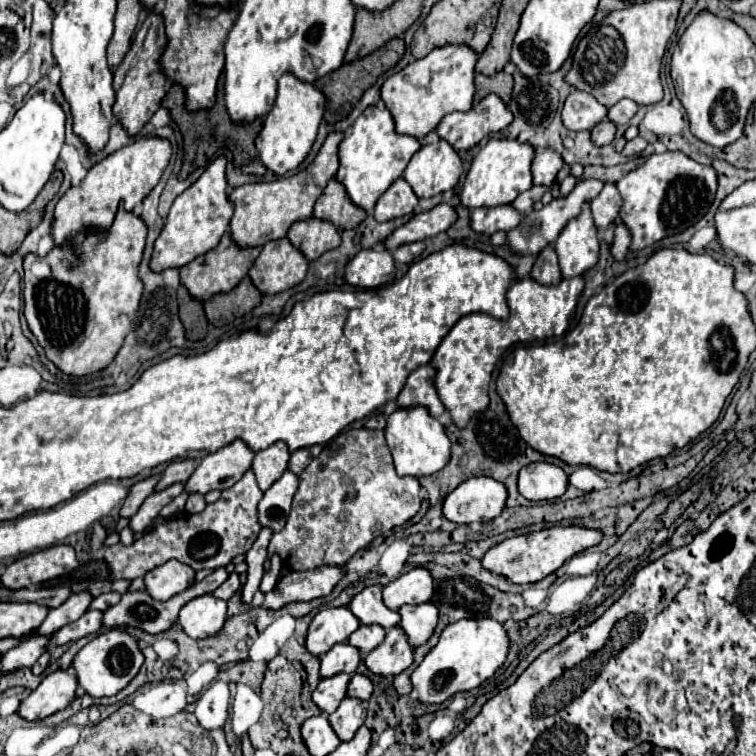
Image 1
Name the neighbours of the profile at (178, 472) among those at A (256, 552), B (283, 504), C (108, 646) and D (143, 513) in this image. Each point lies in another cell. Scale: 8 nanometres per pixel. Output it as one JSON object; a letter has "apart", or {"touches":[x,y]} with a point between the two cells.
{"A":"apart","B":"apart","C":"apart","D":{"touches":[169,485]}}

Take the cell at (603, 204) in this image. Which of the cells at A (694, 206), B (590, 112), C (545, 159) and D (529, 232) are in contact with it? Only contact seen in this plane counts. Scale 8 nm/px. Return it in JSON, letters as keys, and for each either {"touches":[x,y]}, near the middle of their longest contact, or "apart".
{"A":{"touches":[621,198]},"B":"apart","C":"apart","D":{"touches":[598,194]}}

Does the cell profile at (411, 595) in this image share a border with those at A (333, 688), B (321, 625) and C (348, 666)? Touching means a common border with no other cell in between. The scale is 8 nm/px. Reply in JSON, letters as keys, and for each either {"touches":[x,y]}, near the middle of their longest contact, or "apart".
{"A":"apart","B":"apart","C":"apart"}

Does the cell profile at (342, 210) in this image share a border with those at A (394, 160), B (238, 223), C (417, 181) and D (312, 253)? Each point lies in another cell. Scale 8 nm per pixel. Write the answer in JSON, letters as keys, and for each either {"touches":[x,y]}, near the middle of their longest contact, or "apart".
{"A":{"touches":[349,198]},"B":{"touches":[321,194]},"C":"apart","D":{"touches":[328,221]}}

